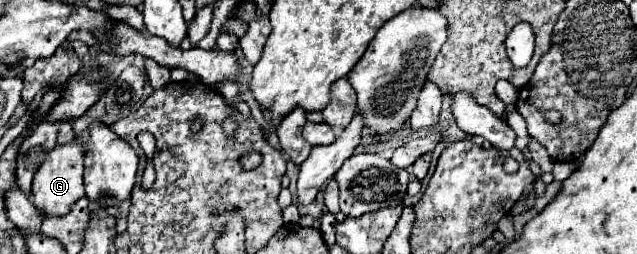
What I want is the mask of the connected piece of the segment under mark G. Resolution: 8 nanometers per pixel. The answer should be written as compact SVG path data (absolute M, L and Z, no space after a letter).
M73 139L71 143L65 145L57 145L47 159L43 161L43 165L37 169L35 177L33 177L33 205L49 215L65 215L71 205L75 201L79 201L85 195L85 187L83 187L83 155L85 155L85 147L81 139Z

